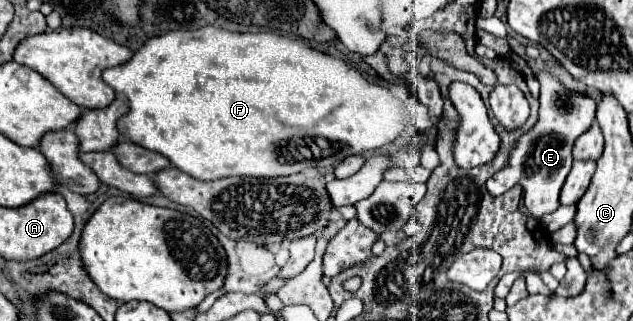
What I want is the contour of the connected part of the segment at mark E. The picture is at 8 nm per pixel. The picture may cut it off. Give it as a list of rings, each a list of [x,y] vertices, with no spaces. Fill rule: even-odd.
[[[547,72],[539,74],[541,94],[539,94],[539,120],[537,124],[519,138],[515,150],[511,152],[509,166],[497,174],[493,174],[487,182],[487,190],[495,196],[505,194],[515,182],[523,186],[523,202],[533,218],[543,218],[545,214],[555,212],[559,206],[559,190],[571,170],[571,148],[575,138],[589,130],[595,118],[595,102],[593,98],[567,90],[559,84],[559,80]]]

